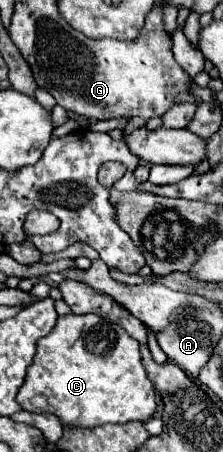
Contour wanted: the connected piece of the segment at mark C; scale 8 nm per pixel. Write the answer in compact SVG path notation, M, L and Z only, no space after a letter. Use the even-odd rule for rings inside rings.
M65 314L59 316L53 332L37 342L37 354L33 358L33 364L27 368L27 378L17 394L17 402L21 402L23 410L27 412L55 414L63 422L63 426L95 428L107 422L147 422L157 410L155 396L155 386L141 362L139 344L119 324L109 322L97 314Z

